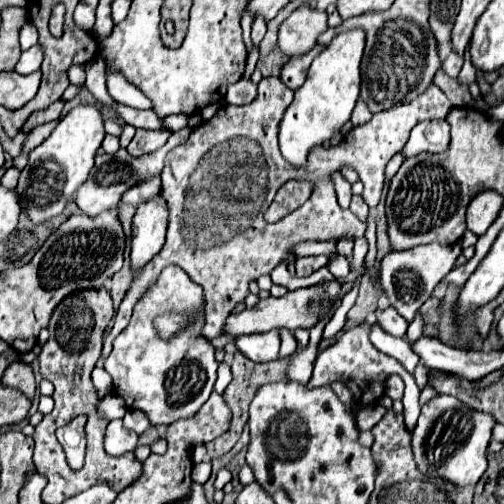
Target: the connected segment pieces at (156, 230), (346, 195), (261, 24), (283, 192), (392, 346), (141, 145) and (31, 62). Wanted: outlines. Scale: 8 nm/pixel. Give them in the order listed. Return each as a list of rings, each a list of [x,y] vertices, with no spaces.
[[[158,195],[142,205],[132,223],[132,271],[140,271],[164,245],[166,237],[166,201]]]
[[[334,173],[330,175],[332,177],[332,183],[334,183],[334,189],[336,189],[336,197],[338,197],[338,205],[340,207],[348,207],[350,205],[350,183],[340,175],[340,173]]]
[[[262,15],[254,17],[254,23],[252,23],[252,42],[256,43],[256,45],[259,46],[266,32],[267,32],[266,19],[262,19]]]
[[[302,179],[288,181],[288,183],[276,193],[276,199],[274,199],[272,205],[268,207],[264,219],[270,221],[270,223],[274,223],[274,221],[286,217],[286,215],[292,213],[294,209],[298,209],[310,195],[312,195],[312,183],[310,183],[310,181],[302,181]]]
[[[372,323],[370,327],[370,343],[384,355],[390,355],[394,357],[396,361],[402,363],[402,367],[408,371],[408,373],[414,373],[414,367],[418,365],[418,355],[412,351],[412,347],[408,345],[406,339],[398,339],[398,337],[392,337],[388,335],[380,325]]]
[[[138,129],[134,139],[130,141],[130,145],[126,147],[130,151],[130,155],[134,157],[142,157],[150,151],[156,151],[158,147],[162,147],[166,143],[166,139],[170,137],[170,131],[146,131],[146,129]]]
[[[34,45],[34,47],[30,47],[28,51],[22,53],[14,71],[20,73],[20,75],[30,75],[30,73],[40,69],[40,63],[42,63],[42,49],[38,45]]]

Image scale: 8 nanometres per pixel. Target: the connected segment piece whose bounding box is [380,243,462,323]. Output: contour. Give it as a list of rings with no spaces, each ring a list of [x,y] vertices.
[[[428,243],[428,245],[418,245],[414,249],[388,253],[380,263],[380,283],[384,287],[384,293],[390,299],[390,305],[410,323],[416,317],[418,307],[426,299],[430,299],[432,289],[454,269],[454,263],[460,253],[462,253],[462,247],[458,243],[454,245]]]

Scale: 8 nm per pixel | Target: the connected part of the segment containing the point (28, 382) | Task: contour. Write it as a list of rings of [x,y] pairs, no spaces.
[[[16,361],[6,369],[1,382],[4,386],[13,387],[24,391],[24,395],[34,397],[36,385],[34,385],[34,371],[30,365]]]

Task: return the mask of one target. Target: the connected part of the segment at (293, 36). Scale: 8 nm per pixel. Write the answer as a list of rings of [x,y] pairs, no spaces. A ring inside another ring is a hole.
[[[304,3],[282,21],[278,31],[278,47],[288,57],[304,55],[316,45],[318,35],[326,29],[326,11],[318,11]]]

